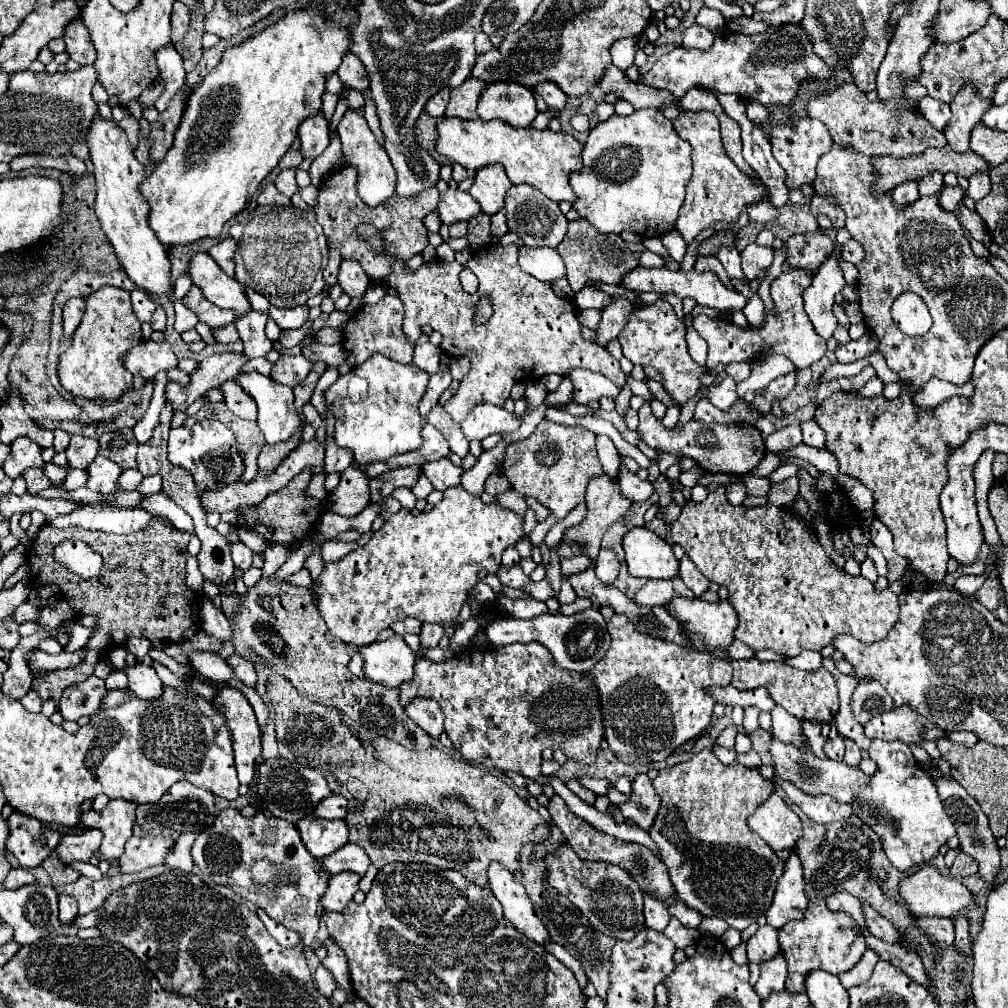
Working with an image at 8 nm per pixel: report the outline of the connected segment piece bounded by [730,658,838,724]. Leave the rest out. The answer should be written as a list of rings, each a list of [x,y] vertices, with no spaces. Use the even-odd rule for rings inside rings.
[[[756,658],[732,660],[730,664],[734,668],[734,676],[732,676],[732,686],[734,688],[754,690],[758,686],[764,686],[770,692],[770,696],[776,704],[784,706],[792,716],[796,716],[800,720],[812,720],[812,722],[824,724],[824,722],[834,720],[834,716],[838,712],[836,682],[826,668],[806,672],[806,670],[790,668],[784,662],[760,662]]]

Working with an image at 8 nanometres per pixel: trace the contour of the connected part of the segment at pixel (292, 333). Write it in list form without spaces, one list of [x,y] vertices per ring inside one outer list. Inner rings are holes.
[[[306,322],[306,324],[304,324],[302,328],[298,328],[298,330],[284,330],[284,332],[280,334],[278,342],[280,342],[282,346],[286,346],[286,348],[296,346],[296,344],[300,344],[300,342],[306,338],[308,328],[310,328],[310,322]]]

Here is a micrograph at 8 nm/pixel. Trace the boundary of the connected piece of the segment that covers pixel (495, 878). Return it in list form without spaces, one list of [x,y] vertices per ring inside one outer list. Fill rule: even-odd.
[[[490,862],[488,868],[488,878],[490,878],[490,890],[498,898],[498,902],[504,908],[504,916],[530,940],[536,944],[544,946],[550,936],[544,926],[544,922],[536,916],[534,904],[524,892],[524,886],[510,874],[502,864]]]

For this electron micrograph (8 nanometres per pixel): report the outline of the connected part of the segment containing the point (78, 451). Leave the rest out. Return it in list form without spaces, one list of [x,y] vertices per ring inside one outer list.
[[[70,436],[70,444],[66,448],[66,458],[70,468],[86,468],[90,460],[98,454],[98,440],[86,436]]]

